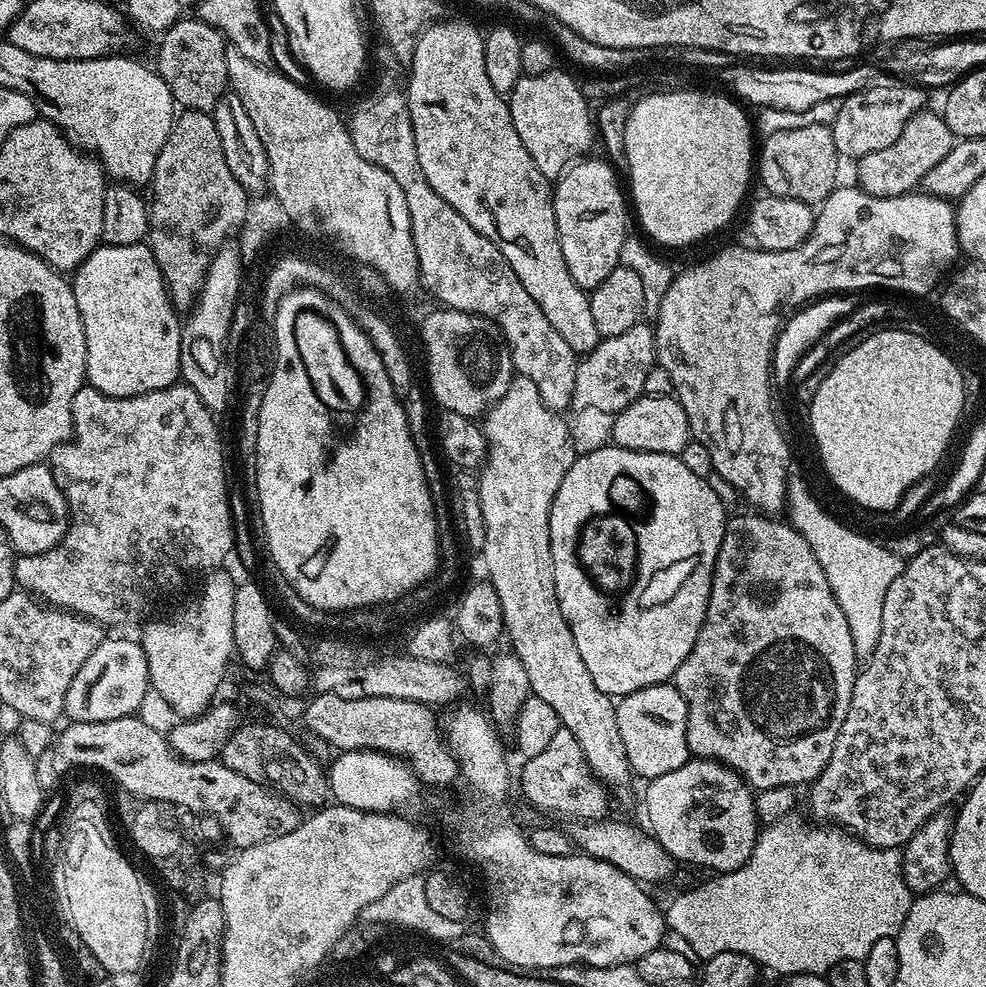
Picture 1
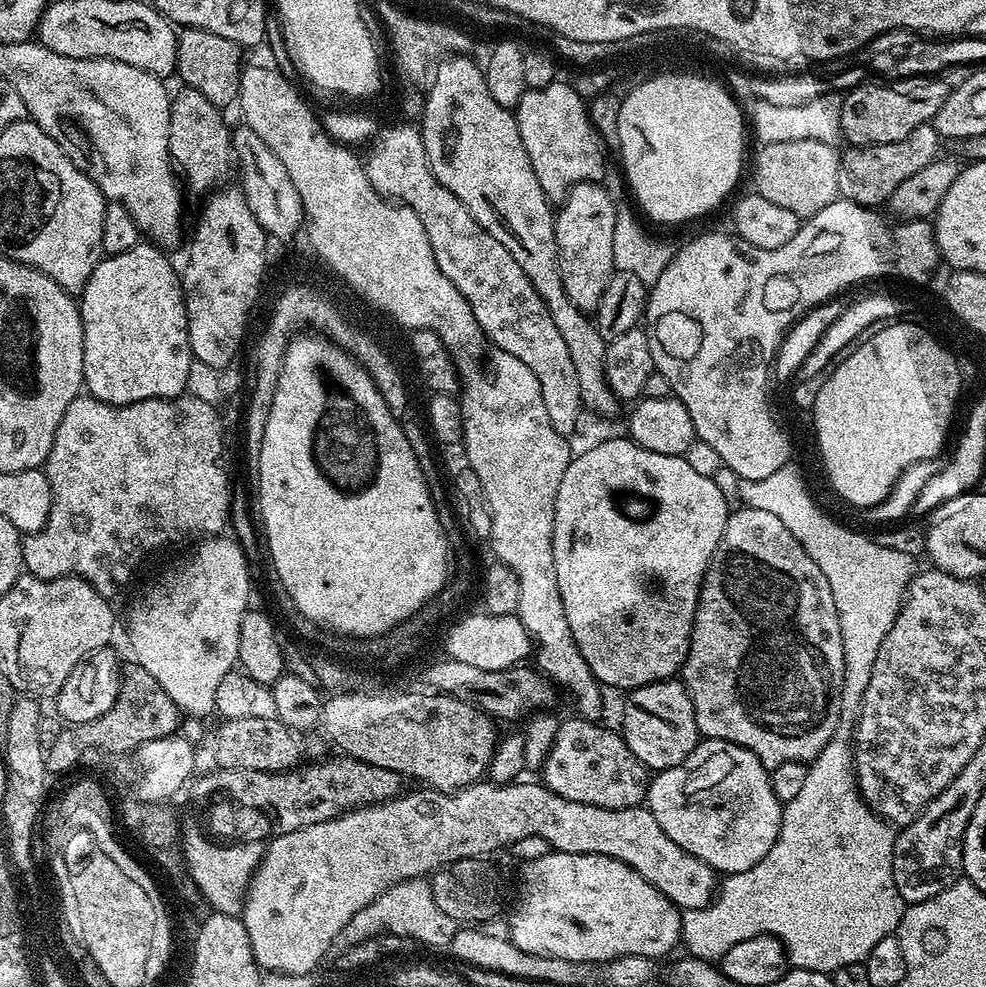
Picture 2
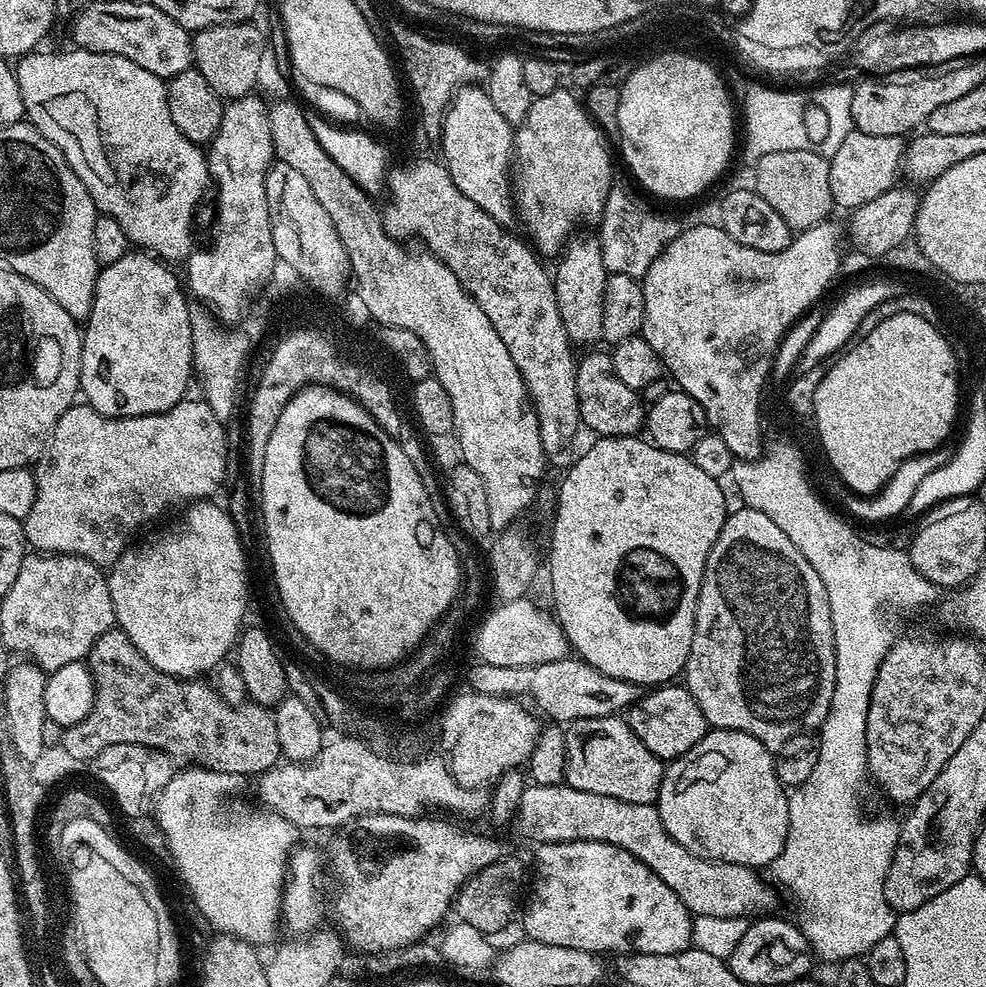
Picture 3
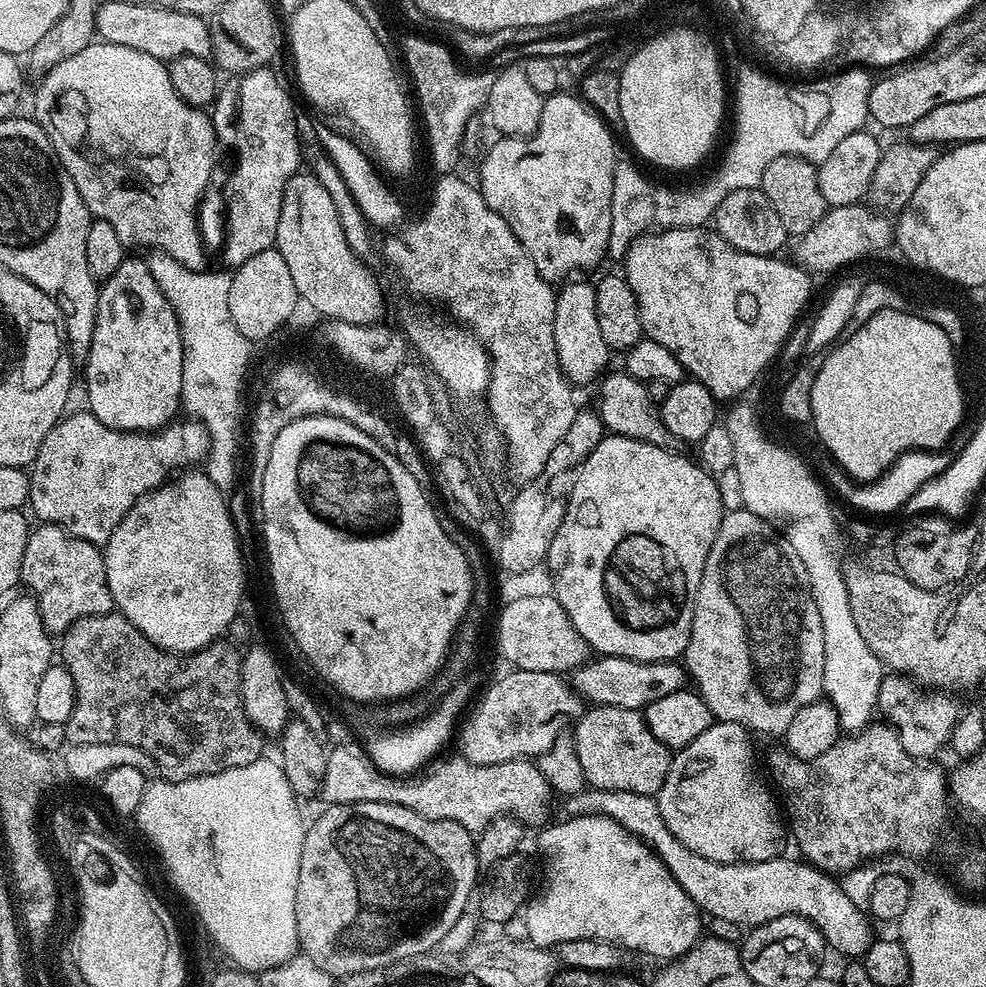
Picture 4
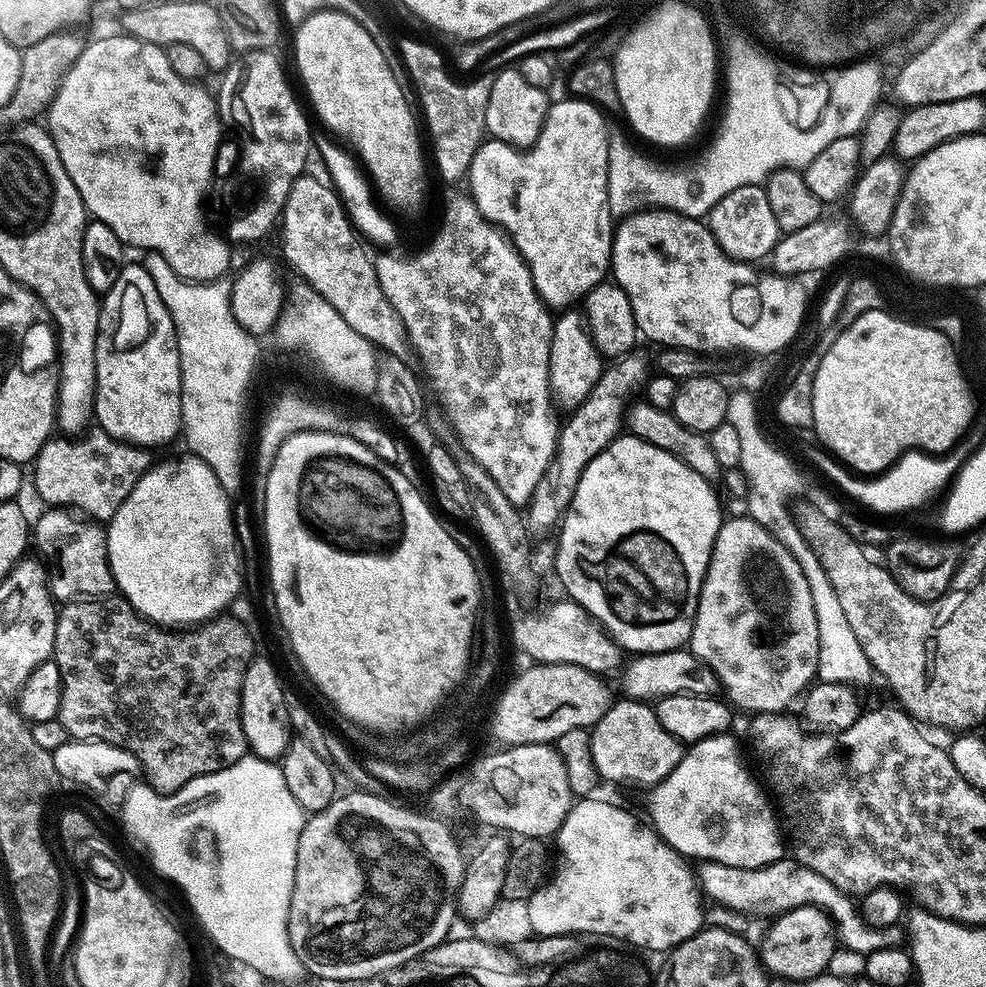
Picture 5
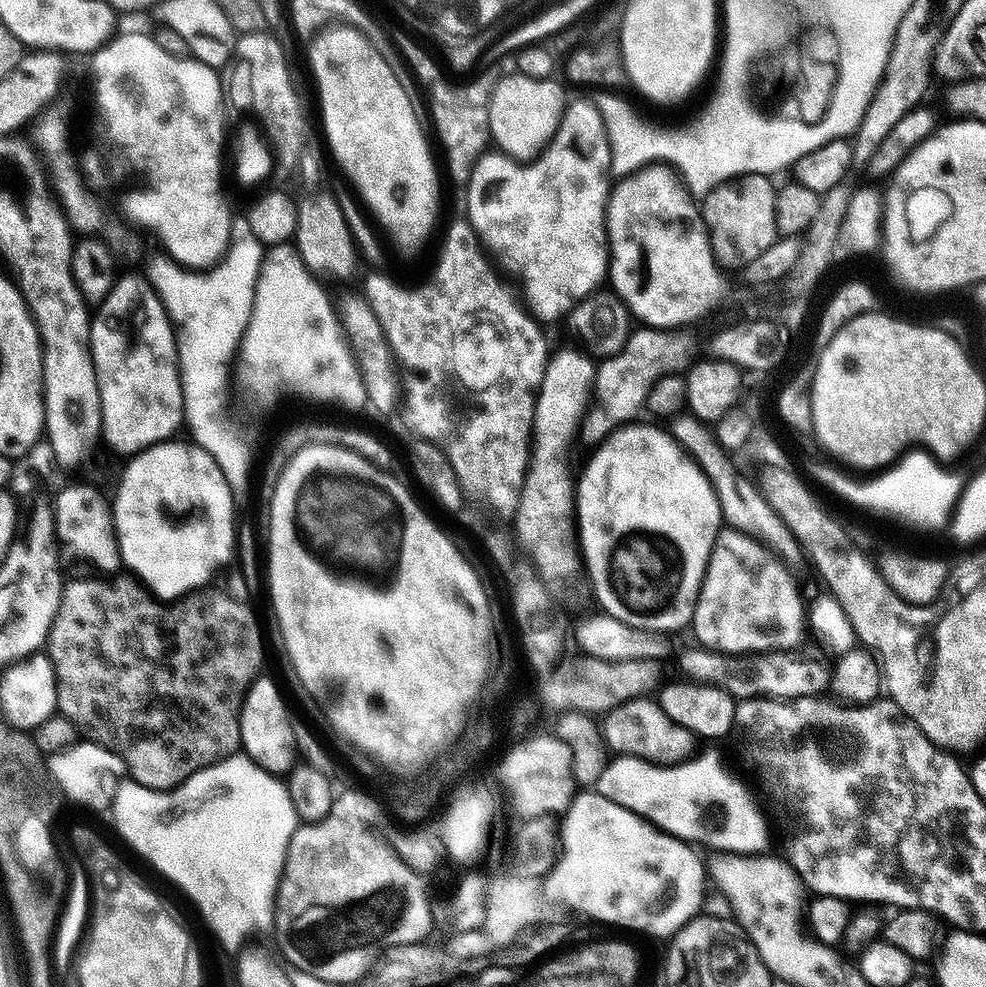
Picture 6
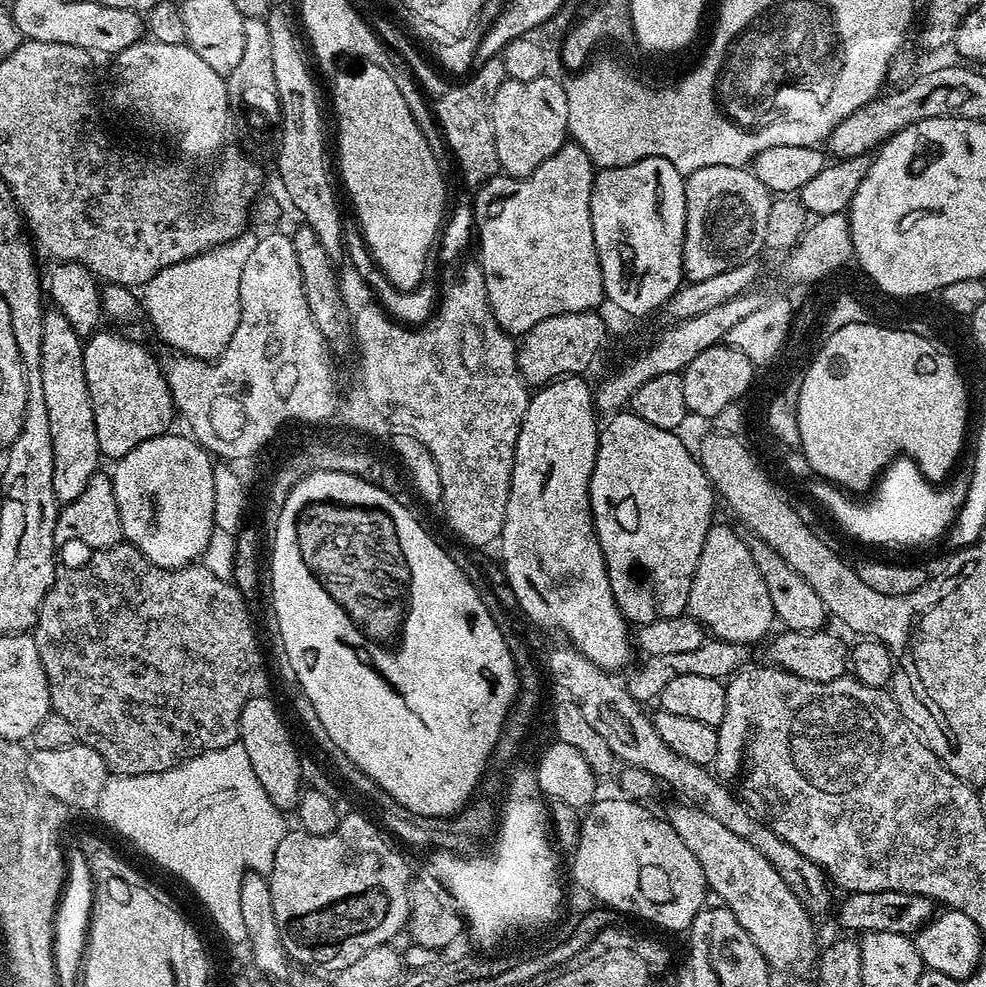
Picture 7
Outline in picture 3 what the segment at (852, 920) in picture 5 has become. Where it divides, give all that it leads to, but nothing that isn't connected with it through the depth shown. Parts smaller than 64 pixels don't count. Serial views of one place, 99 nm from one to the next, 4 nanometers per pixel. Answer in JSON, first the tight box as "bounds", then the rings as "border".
{"bounds":[514,782,777,918],"border":[[[567,782],[554,786],[532,784],[525,787],[514,824],[520,827],[522,835],[540,844],[594,840],[610,842],[634,854],[634,858],[650,866],[650,870],[682,898],[693,917],[756,918],[775,909],[772,907],[776,904],[777,889],[767,879],[764,881],[757,869],[707,860],[686,850],[686,846],[674,842],[666,830],[656,804],[622,802],[618,798],[606,798],[606,794],[586,794],[586,790],[574,790]]]}

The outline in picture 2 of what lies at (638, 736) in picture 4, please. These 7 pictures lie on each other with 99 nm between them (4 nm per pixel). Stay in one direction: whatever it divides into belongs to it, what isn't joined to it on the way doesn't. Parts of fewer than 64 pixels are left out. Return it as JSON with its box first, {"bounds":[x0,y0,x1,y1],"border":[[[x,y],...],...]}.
{"bounds":[542,718,650,808],"border":[[[575,718],[561,719],[558,738],[554,738],[554,746],[550,746],[550,754],[542,769],[542,783],[545,788],[562,798],[570,798],[570,802],[586,802],[590,806],[603,808],[635,808],[645,803],[650,783],[649,769],[644,767],[634,754],[630,754],[630,746],[626,746],[623,735],[619,731],[611,732],[603,728],[603,723]]]}

